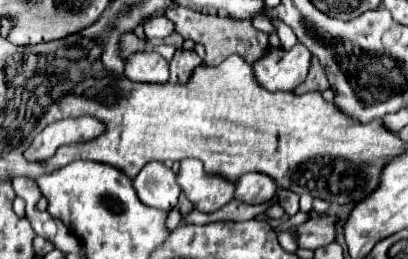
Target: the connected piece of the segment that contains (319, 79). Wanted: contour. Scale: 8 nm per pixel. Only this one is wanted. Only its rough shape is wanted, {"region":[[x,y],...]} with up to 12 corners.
{"region":[[311,58],[305,82],[297,94],[323,92],[329,88],[327,74],[319,60]]}

